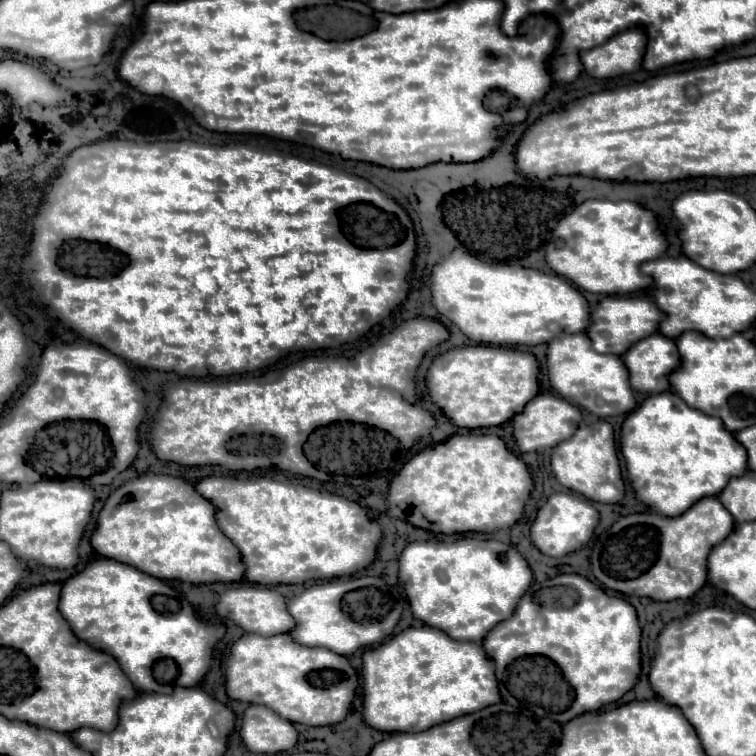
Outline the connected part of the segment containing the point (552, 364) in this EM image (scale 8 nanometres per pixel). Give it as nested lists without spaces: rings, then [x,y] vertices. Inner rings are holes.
[[[564,333],[548,343],[548,375],[550,385],[558,391],[558,395],[598,417],[630,413],[636,407],[628,369],[622,357],[598,353],[586,333]]]

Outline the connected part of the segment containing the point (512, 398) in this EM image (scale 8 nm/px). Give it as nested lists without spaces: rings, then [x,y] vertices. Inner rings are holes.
[[[468,345],[444,353],[444,359],[436,357],[426,375],[426,387],[454,425],[476,429],[502,425],[518,415],[538,395],[538,373],[538,359],[532,353],[498,345]]]

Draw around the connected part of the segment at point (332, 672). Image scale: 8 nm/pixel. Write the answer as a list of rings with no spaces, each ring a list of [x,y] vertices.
[[[290,633],[272,637],[242,635],[232,645],[226,669],[226,691],[232,699],[272,707],[284,719],[312,727],[342,723],[350,713],[356,687],[358,673],[344,655],[326,647],[300,645]]]

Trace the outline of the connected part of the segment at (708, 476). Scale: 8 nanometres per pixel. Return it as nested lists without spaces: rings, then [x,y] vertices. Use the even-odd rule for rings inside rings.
[[[674,391],[650,395],[626,417],[622,423],[622,455],[640,503],[648,505],[652,511],[660,511],[660,515],[680,515],[680,511],[692,507],[696,499],[702,499],[704,495],[720,495],[732,477],[740,477],[748,471],[748,453],[736,441],[734,433],[728,431],[718,417],[688,407]]]

